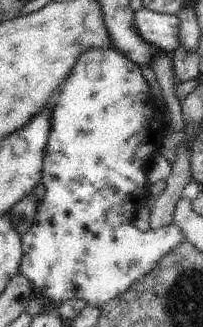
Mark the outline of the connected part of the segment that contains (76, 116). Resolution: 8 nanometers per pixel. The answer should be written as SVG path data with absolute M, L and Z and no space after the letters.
M115 47L109 50L91 48L86 51L75 64L71 77L65 81L61 93L59 93L59 103L53 109L53 127L49 133L49 143L45 149L45 167L43 167L43 179L45 195L36 204L36 213L29 230L22 235L22 258L19 272L21 272L32 283L33 296L41 297L47 302L61 304L71 298L82 299L89 306L104 306L110 299L121 295L127 291L132 283L141 279L145 274L156 272L158 263L164 255L167 255L174 247L185 241L185 234L177 224L169 224L159 228L157 231L149 229L142 232L135 224L136 212L146 203L150 202L150 186L146 183L147 171L154 157L159 153L165 138L165 120L159 113L155 99L152 97L149 85L143 76L143 71L129 58L125 57Z

